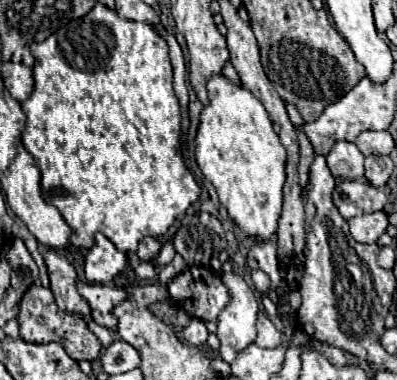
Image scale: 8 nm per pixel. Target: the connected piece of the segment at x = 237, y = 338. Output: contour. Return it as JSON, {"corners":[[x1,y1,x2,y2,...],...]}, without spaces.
{"corners":[[223,274,221,280,229,290,231,302,221,310,217,318,217,336,221,340,219,354,225,362,231,364,239,348,247,348,247,344,253,344,257,336,255,320,259,312,259,302,239,274]]}

